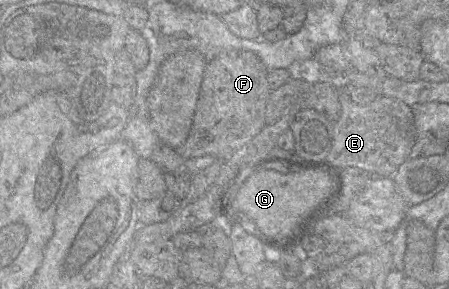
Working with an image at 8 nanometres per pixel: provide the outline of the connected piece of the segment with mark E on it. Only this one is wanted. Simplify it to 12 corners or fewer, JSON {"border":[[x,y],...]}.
{"border":[[334,80],[341,114],[327,160],[392,177],[417,137],[412,106],[361,106]]}

